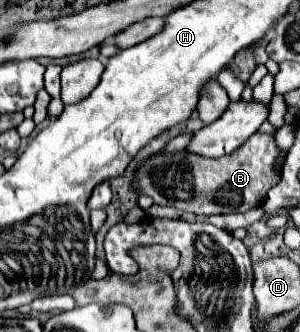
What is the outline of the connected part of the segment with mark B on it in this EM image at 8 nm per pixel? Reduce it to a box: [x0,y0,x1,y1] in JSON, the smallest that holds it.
[135,133,281,215]

